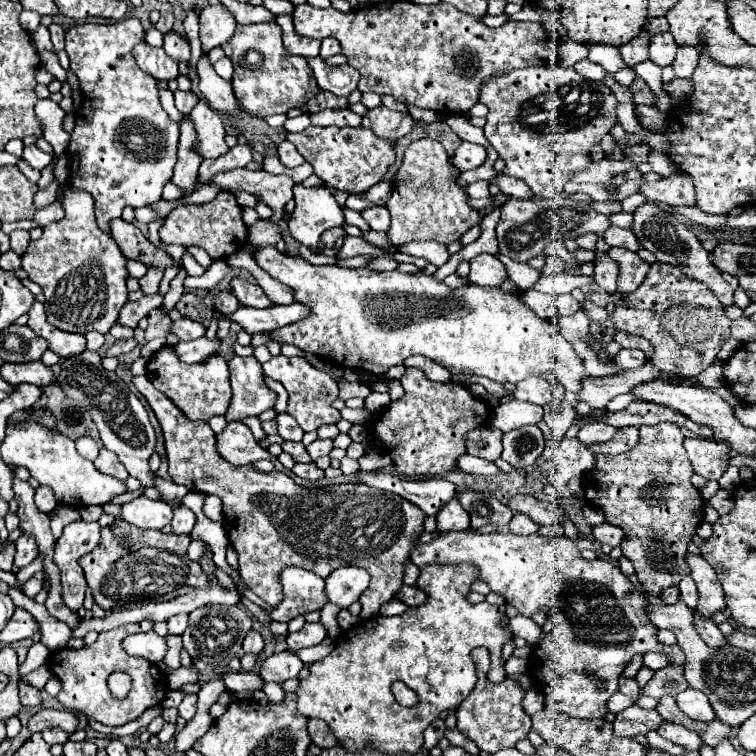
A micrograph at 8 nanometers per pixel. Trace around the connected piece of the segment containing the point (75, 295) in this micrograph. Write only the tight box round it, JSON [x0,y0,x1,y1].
[22,188,128,334]

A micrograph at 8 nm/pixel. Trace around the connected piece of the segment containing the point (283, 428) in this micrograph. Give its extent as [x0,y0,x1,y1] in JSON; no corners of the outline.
[278,414,304,442]

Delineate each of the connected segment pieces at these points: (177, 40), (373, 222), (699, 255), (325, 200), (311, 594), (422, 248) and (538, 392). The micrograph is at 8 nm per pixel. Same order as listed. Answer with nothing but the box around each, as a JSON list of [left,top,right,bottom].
[[164,30,190,62],[362,208,390,232],[632,202,734,306],[288,186,344,248],[268,568,328,622],[400,240,450,266],[514,376,554,406]]

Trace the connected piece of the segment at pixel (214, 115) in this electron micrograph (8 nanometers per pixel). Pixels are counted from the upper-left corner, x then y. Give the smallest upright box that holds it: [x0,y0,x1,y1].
[190,98,230,158]

